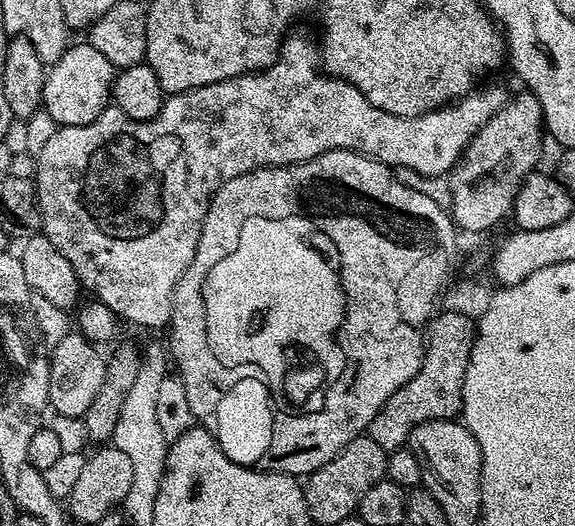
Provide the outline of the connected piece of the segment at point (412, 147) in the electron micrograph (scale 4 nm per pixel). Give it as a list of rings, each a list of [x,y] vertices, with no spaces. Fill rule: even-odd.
[[[288,35],[283,38],[283,44],[279,47],[279,56],[266,69],[260,69],[258,73],[246,73],[240,77],[225,79],[221,83],[186,89],[183,93],[170,94],[164,100],[159,114],[153,119],[134,121],[124,115],[120,109],[108,107],[104,113],[97,115],[97,119],[93,119],[93,123],[56,128],[55,134],[49,138],[49,143],[45,143],[45,148],[37,155],[36,161],[39,162],[35,165],[35,173],[33,172],[35,190],[39,196],[39,206],[43,216],[42,236],[47,237],[49,243],[53,243],[53,247],[57,247],[61,255],[65,255],[65,259],[69,259],[69,267],[73,267],[80,286],[86,292],[88,289],[94,300],[112,309],[116,318],[123,320],[124,317],[129,324],[140,325],[143,329],[159,329],[162,325],[164,328],[171,319],[171,304],[175,298],[177,283],[181,275],[185,275],[189,263],[193,263],[193,255],[201,239],[201,227],[209,211],[209,203],[215,192],[225,183],[229,183],[229,179],[237,179],[237,175],[245,175],[254,169],[270,169],[273,165],[296,165],[298,161],[308,161],[325,151],[334,149],[351,149],[354,153],[363,153],[383,165],[403,166],[411,168],[423,177],[442,178],[455,168],[455,162],[462,157],[463,150],[473,139],[473,135],[477,135],[477,131],[481,131],[481,127],[485,127],[485,123],[489,123],[489,119],[497,115],[497,111],[501,111],[501,107],[507,102],[508,90],[503,90],[499,85],[486,85],[472,89],[459,101],[445,105],[442,109],[436,109],[433,113],[424,113],[422,117],[398,117],[373,107],[373,103],[369,103],[369,99],[365,99],[365,95],[361,95],[361,91],[357,91],[357,87],[353,87],[349,82],[339,77],[327,76],[321,68],[321,58],[314,40]]]

